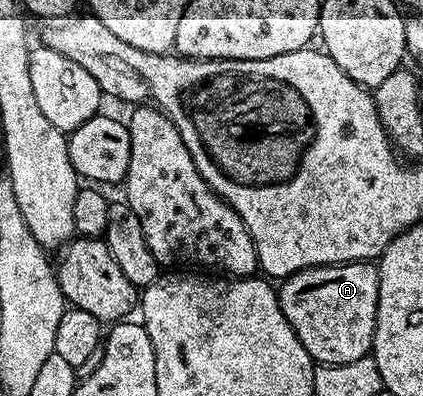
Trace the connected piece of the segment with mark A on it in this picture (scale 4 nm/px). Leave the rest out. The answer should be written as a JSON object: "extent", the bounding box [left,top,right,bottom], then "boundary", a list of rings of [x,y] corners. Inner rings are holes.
{"extent":[278,263,380,364],"boundary":[[[375,263],[323,264],[320,268],[307,268],[296,272],[281,284],[284,285],[279,285],[278,295],[282,310],[313,361],[320,364],[345,364],[371,353],[380,285],[380,274]]]}

